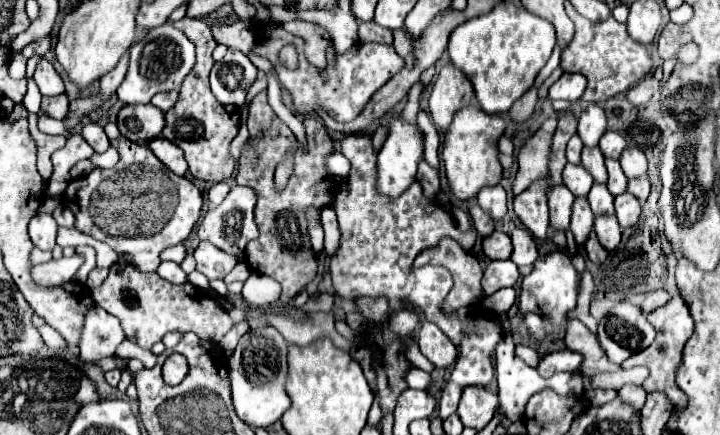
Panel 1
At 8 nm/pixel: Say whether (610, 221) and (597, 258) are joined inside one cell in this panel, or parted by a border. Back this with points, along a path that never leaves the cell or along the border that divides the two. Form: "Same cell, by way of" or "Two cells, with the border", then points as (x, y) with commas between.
Two cells, with the border (593, 231), (595, 231), (595, 234), (597, 235), (597, 238), (599, 239), (601, 246), (603, 248), (606, 248), (606, 251), (609, 251), (611, 254)

